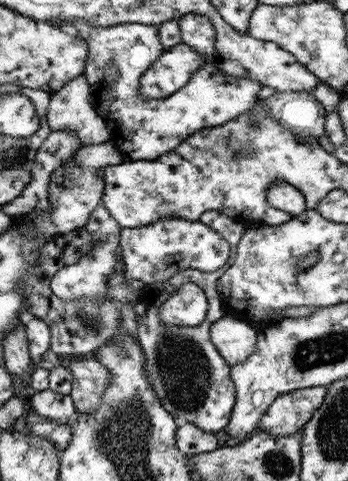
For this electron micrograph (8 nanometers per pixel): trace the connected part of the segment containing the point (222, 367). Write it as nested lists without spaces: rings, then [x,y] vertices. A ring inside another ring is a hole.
[[[232,260],[225,263],[221,268],[210,272],[209,274],[202,274],[195,272],[194,268],[186,268],[177,271],[173,277],[171,277],[167,284],[171,288],[176,288],[186,285],[187,283],[195,283],[201,287],[201,290],[205,293],[208,303],[207,317],[203,320],[202,324],[197,327],[172,327],[165,329],[160,324],[160,319],[157,314],[139,314],[137,316],[137,336],[140,342],[140,346],[144,348],[143,353],[147,355],[147,367],[146,372],[151,386],[157,398],[163,403],[163,407],[169,411],[175,418],[180,418],[181,422],[191,423],[204,430],[205,433],[218,433],[219,430],[223,430],[229,424],[229,418],[231,416],[231,410],[235,404],[237,397],[237,386],[233,382],[233,369],[225,361],[225,358],[219,354],[217,348],[214,346],[213,340],[210,338],[210,329],[214,325],[214,322],[223,319],[226,316],[226,310],[224,310],[224,303],[222,302],[221,290],[218,288],[219,280],[231,268]]]

